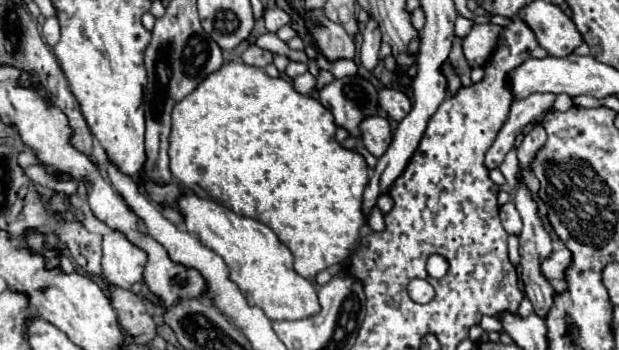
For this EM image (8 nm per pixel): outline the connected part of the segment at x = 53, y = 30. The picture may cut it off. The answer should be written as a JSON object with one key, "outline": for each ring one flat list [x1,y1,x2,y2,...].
{"outline":[[55,16,45,20,45,24,41,28,41,34,43,34,43,38,45,38,45,42,49,46,55,46,59,42,59,24,57,24,57,18]]}

